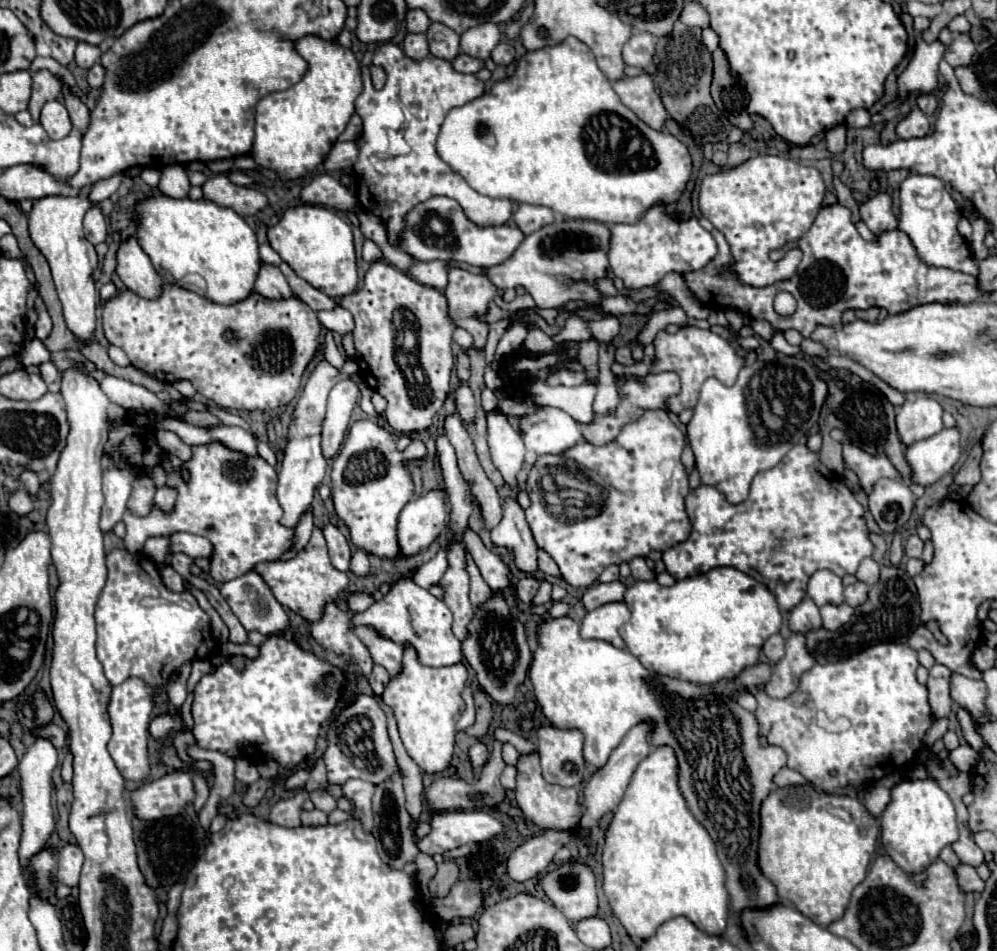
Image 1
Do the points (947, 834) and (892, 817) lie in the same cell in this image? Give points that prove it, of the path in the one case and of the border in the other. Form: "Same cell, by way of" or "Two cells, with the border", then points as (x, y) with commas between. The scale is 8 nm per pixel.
Same cell, by way of (904, 829), (890, 820)

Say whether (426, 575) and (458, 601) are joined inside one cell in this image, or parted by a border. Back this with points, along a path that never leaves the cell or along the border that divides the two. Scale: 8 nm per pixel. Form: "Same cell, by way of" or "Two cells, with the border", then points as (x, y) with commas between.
Two cells, with the border (439, 583), (439, 580), (441, 580), (441, 578), (445, 575), (445, 572), (448, 568), (447, 554), (449, 551), (449, 544)

